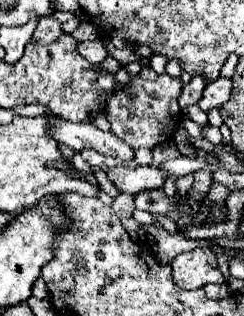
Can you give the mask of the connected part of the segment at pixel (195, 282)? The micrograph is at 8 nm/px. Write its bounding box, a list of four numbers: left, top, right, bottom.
[172,248,226,290]

